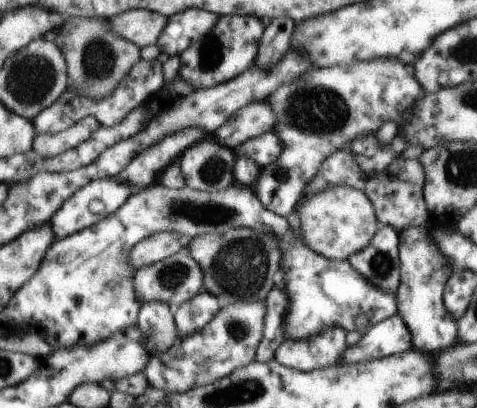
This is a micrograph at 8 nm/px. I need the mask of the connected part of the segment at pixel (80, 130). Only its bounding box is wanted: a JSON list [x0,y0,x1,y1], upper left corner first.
[34,116,101,158]

